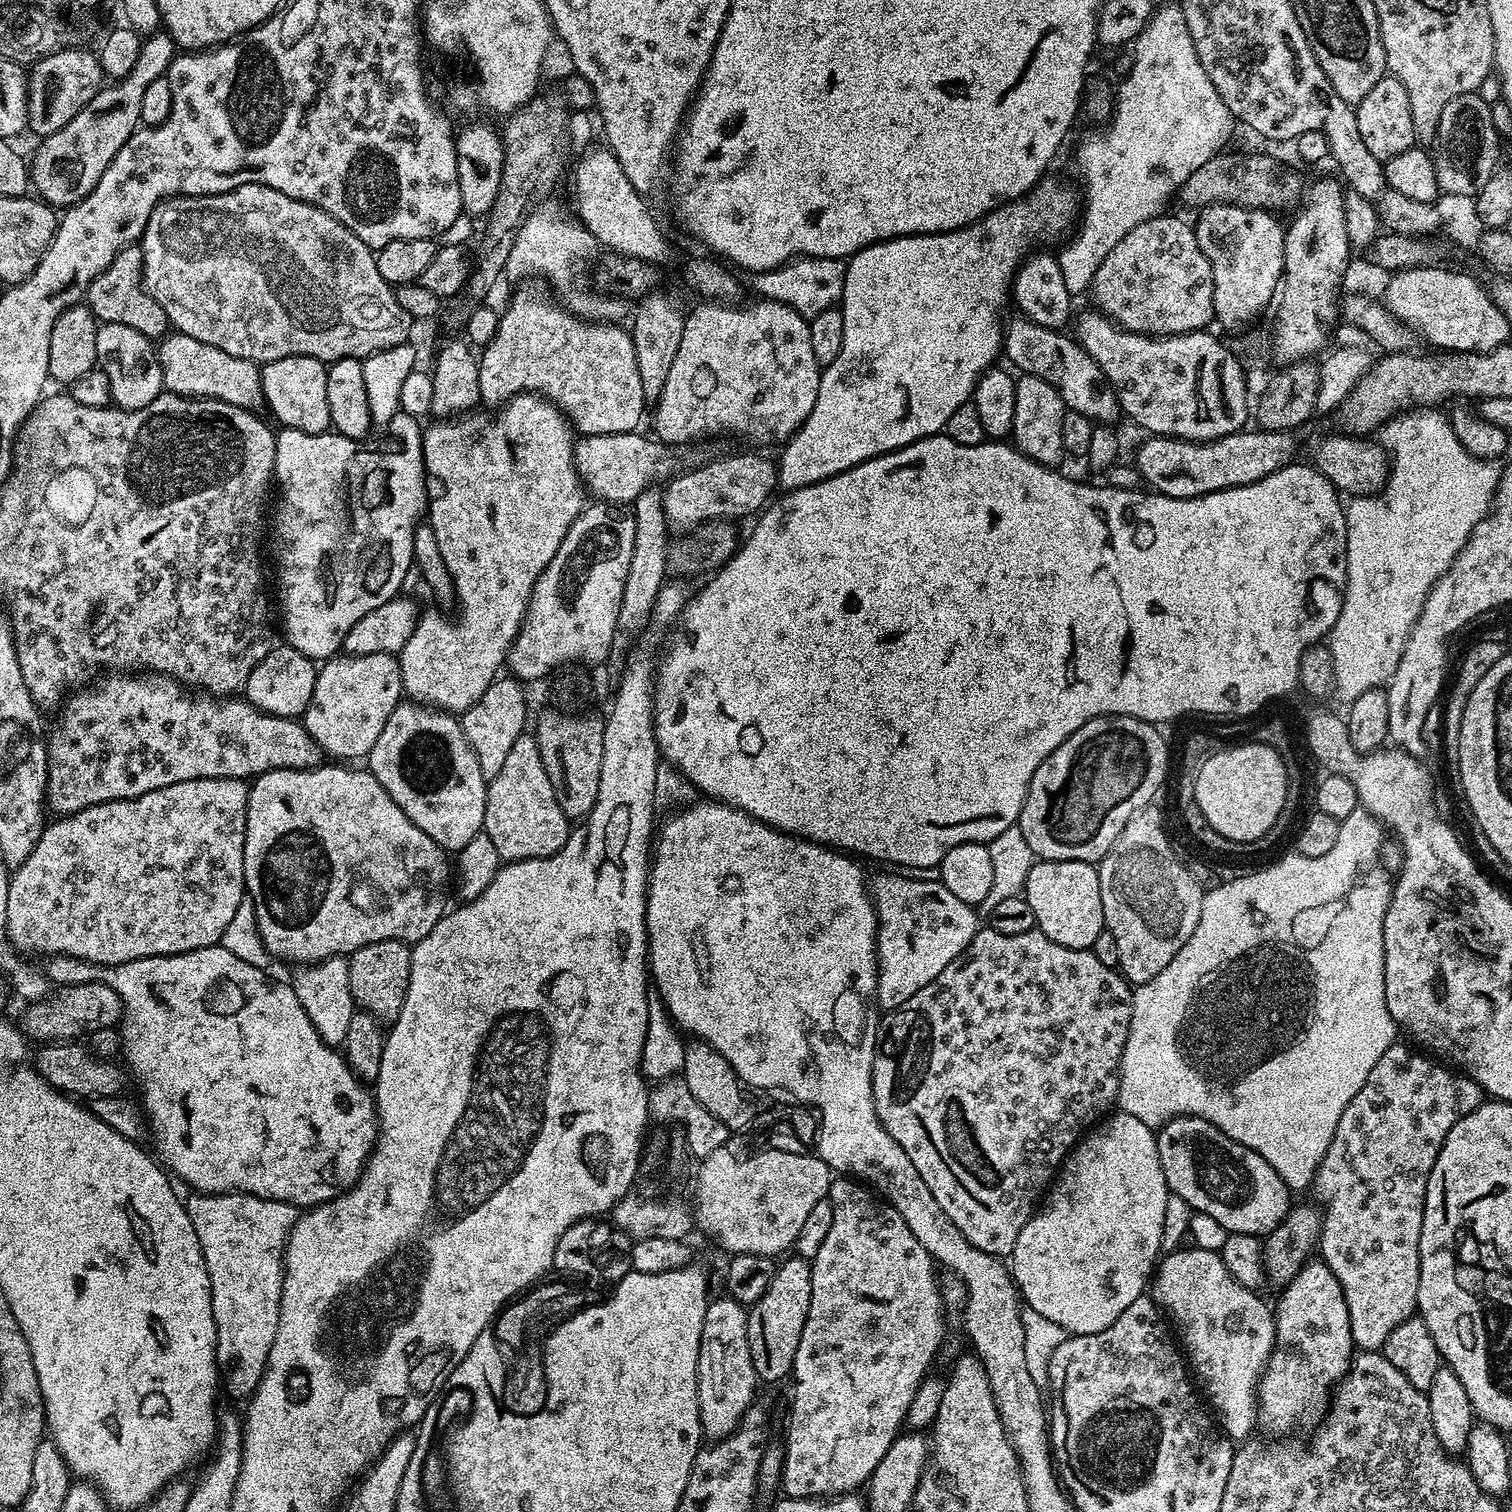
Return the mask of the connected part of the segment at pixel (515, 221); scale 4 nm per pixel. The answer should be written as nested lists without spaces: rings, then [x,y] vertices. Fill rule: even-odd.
[[[536,96],[503,119],[505,122],[500,126],[503,142],[502,181],[499,182],[498,198],[484,222],[486,228],[482,244],[486,249],[494,249],[502,240],[507,241],[513,235],[527,215],[528,204],[535,195],[542,195],[542,198],[548,196],[546,194],[554,182],[551,168],[556,162],[558,144],[567,133],[568,110],[565,108],[556,98]]]

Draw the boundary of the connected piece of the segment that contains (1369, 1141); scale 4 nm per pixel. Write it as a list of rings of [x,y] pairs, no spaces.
[[[1397,1042],[1389,1046],[1386,1054],[1382,1054],[1382,1058],[1378,1058],[1378,1062],[1374,1062],[1374,1070],[1370,1070],[1370,1078],[1366,1078],[1362,1090],[1358,1090],[1358,1094],[1354,1094],[1350,1106],[1346,1106],[1346,1110],[1342,1110],[1338,1130],[1334,1130],[1334,1138],[1330,1142],[1330,1146],[1326,1150],[1326,1154],[1316,1171],[1316,1176],[1312,1179],[1310,1185],[1311,1191],[1316,1191],[1316,1196],[1321,1200],[1319,1203],[1322,1205],[1319,1255],[1324,1263],[1330,1266],[1334,1278],[1338,1278],[1338,1282],[1344,1291],[1346,1306],[1350,1314],[1352,1343],[1357,1349],[1366,1352],[1383,1349],[1386,1338],[1390,1338],[1393,1330],[1402,1322],[1406,1322],[1417,1311],[1422,1214],[1424,1213],[1424,1199],[1426,1198],[1426,1186],[1430,1178],[1430,1170],[1434,1170],[1434,1162],[1442,1150],[1446,1134],[1450,1134],[1450,1130],[1454,1126],[1454,1122],[1458,1122],[1466,1114],[1470,1114],[1470,1110],[1474,1110],[1482,1103],[1482,1089],[1478,1082],[1474,1082],[1470,1077],[1461,1074],[1459,1071],[1437,1062],[1431,1055],[1423,1055],[1419,1056],[1418,1053],[1411,1052],[1403,1042]]]

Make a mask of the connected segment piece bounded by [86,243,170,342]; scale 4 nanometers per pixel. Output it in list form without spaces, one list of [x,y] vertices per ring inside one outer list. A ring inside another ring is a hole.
[[[139,243],[126,246],[116,255],[114,262],[110,262],[110,266],[90,282],[86,303],[97,321],[130,326],[130,330],[138,330],[138,334],[153,342],[159,341],[170,328],[166,310],[154,302],[144,287],[144,263]]]

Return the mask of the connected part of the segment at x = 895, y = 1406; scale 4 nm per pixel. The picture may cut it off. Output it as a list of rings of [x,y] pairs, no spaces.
[[[852,1178],[833,1179],[828,1187],[827,1200],[832,1203],[834,1222],[830,1222],[830,1230],[826,1239],[818,1249],[818,1254],[810,1262],[812,1269],[812,1285],[810,1286],[810,1310],[806,1318],[806,1326],[802,1326],[802,1338],[798,1338],[798,1354],[794,1354],[794,1366],[790,1385],[792,1384],[792,1405],[788,1408],[788,1433],[784,1436],[783,1453],[784,1463],[781,1470],[780,1484],[784,1488],[785,1497],[794,1498],[827,1498],[841,1494],[852,1494],[856,1487],[867,1485],[869,1478],[874,1474],[874,1466],[882,1462],[882,1454],[890,1450],[902,1428],[904,1415],[914,1399],[922,1381],[929,1375],[932,1363],[936,1360],[936,1351],[944,1344],[944,1311],[946,1305],[942,1295],[942,1284],[936,1280],[937,1269],[930,1253],[910,1234],[910,1226],[898,1214],[893,1204],[879,1195],[873,1194],[863,1183]]]

